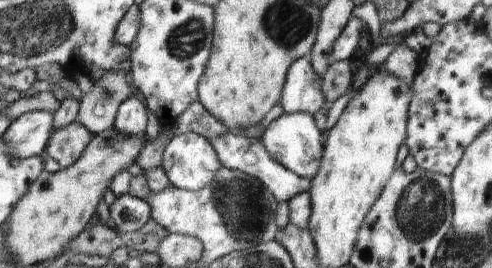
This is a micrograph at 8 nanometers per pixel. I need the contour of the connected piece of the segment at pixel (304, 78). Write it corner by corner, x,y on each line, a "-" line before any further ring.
308,56
290,64
279,105
286,113
300,112
310,115
323,112
329,106
323,95
321,77
311,66

